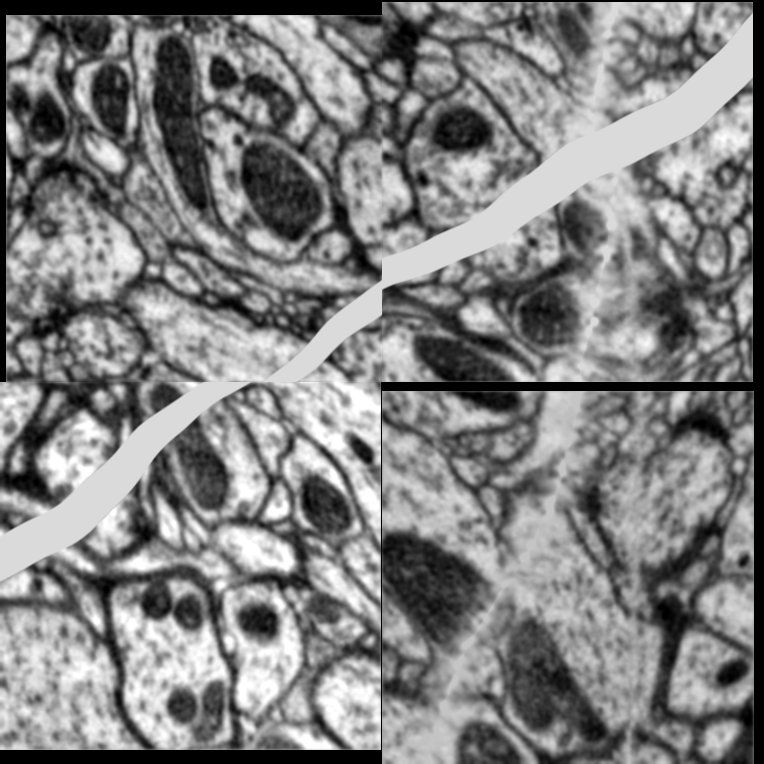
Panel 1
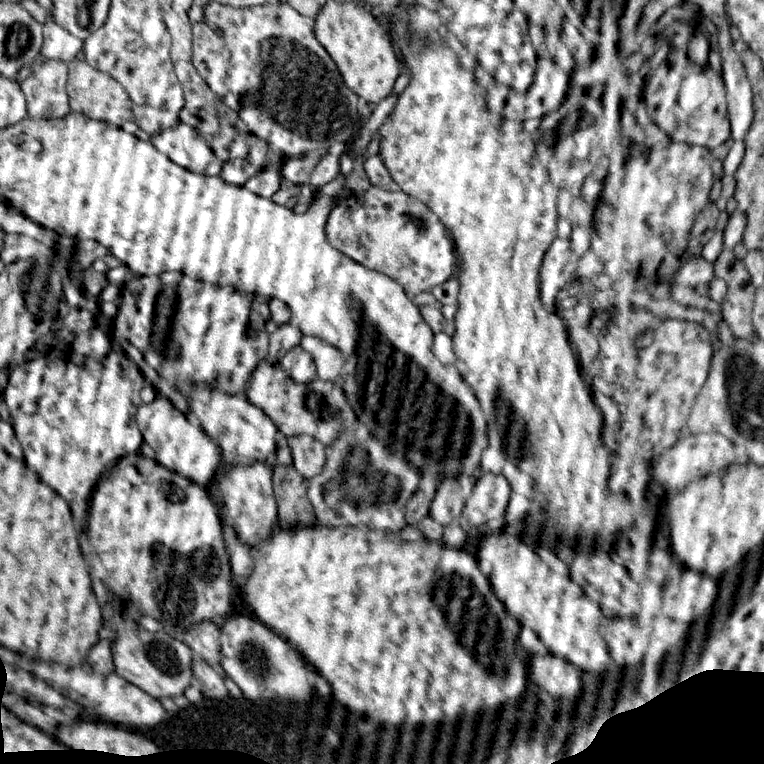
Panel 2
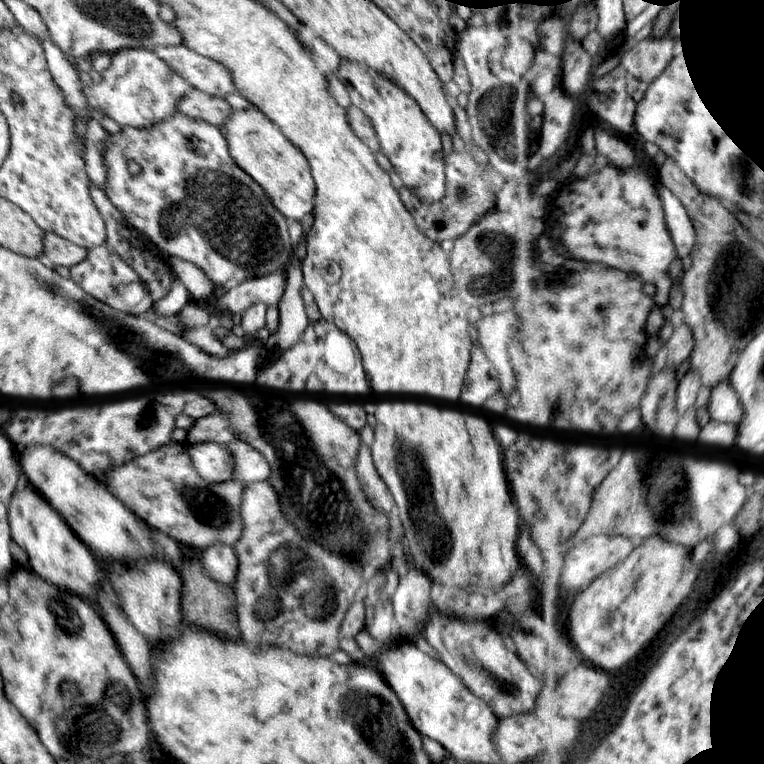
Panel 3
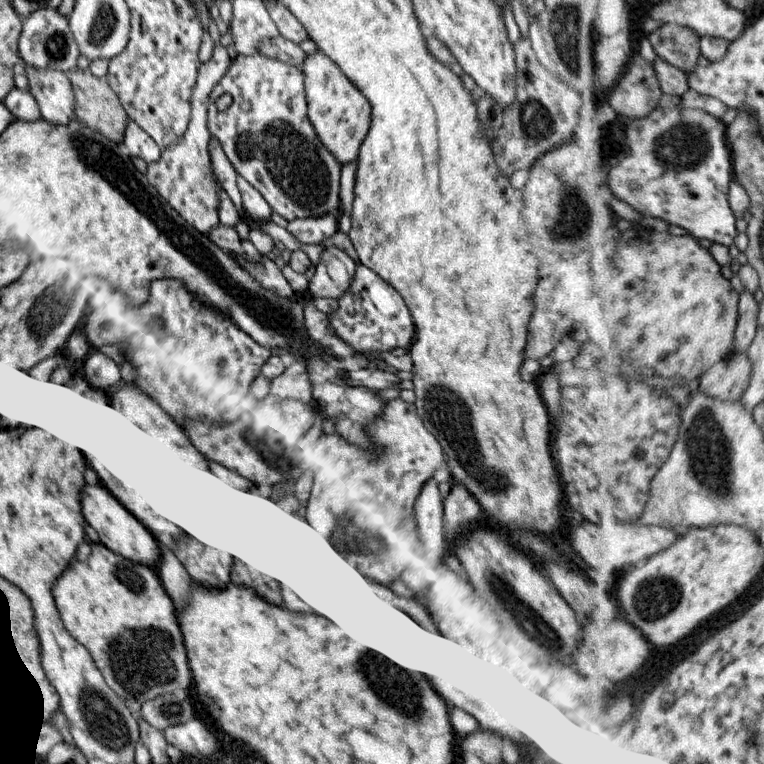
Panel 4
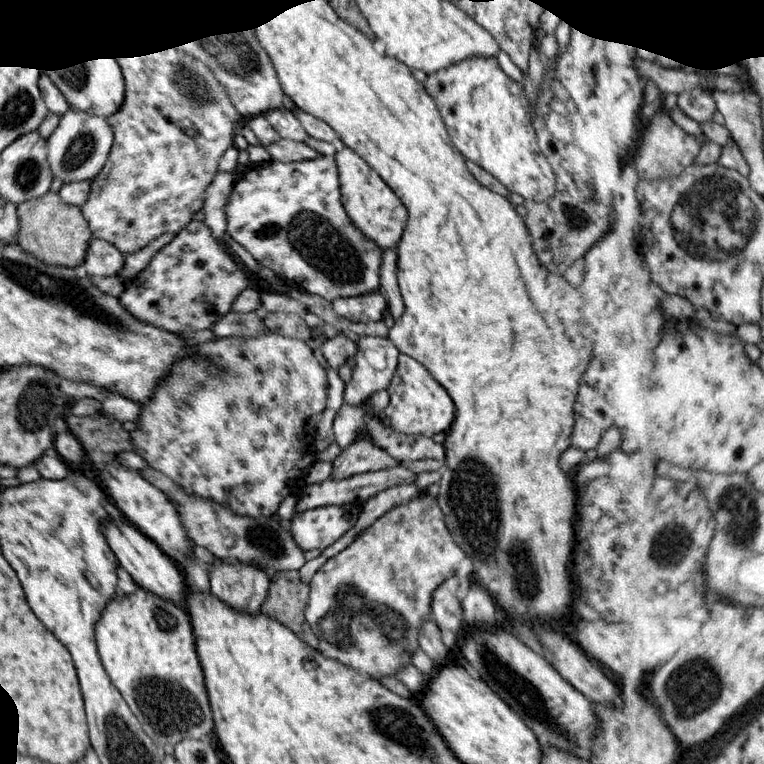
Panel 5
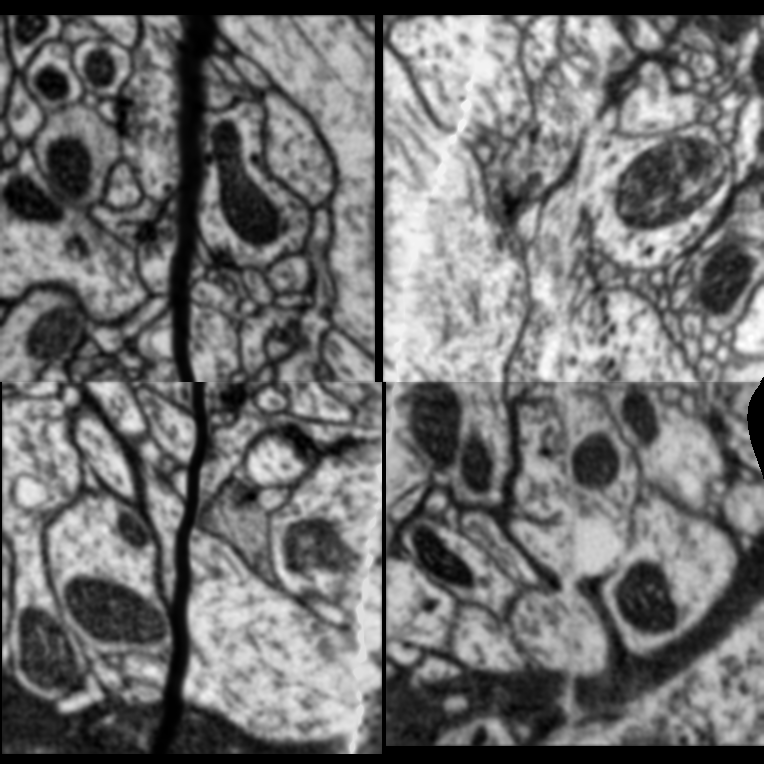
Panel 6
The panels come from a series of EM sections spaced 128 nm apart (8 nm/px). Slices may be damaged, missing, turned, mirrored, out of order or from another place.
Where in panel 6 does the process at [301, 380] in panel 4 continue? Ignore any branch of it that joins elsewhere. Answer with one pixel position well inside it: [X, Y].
[308, 399]

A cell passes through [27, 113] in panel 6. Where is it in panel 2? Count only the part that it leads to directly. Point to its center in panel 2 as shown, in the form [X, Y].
[45, 91]

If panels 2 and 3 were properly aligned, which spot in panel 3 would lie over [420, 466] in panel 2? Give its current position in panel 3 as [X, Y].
[348, 588]

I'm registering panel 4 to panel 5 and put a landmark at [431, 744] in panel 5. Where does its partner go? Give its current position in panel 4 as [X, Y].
[398, 674]

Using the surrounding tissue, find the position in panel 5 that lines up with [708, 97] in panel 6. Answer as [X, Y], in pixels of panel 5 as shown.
[706, 125]

